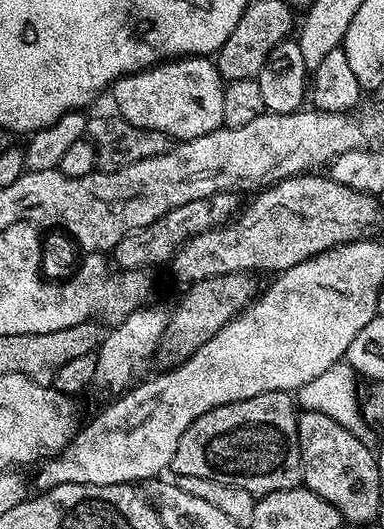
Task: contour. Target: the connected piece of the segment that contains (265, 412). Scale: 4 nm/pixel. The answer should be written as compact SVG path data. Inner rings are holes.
M268 391L204 412L180 436L169 469L177 476L200 476L261 496L302 485L298 443L300 410L293 393Z

